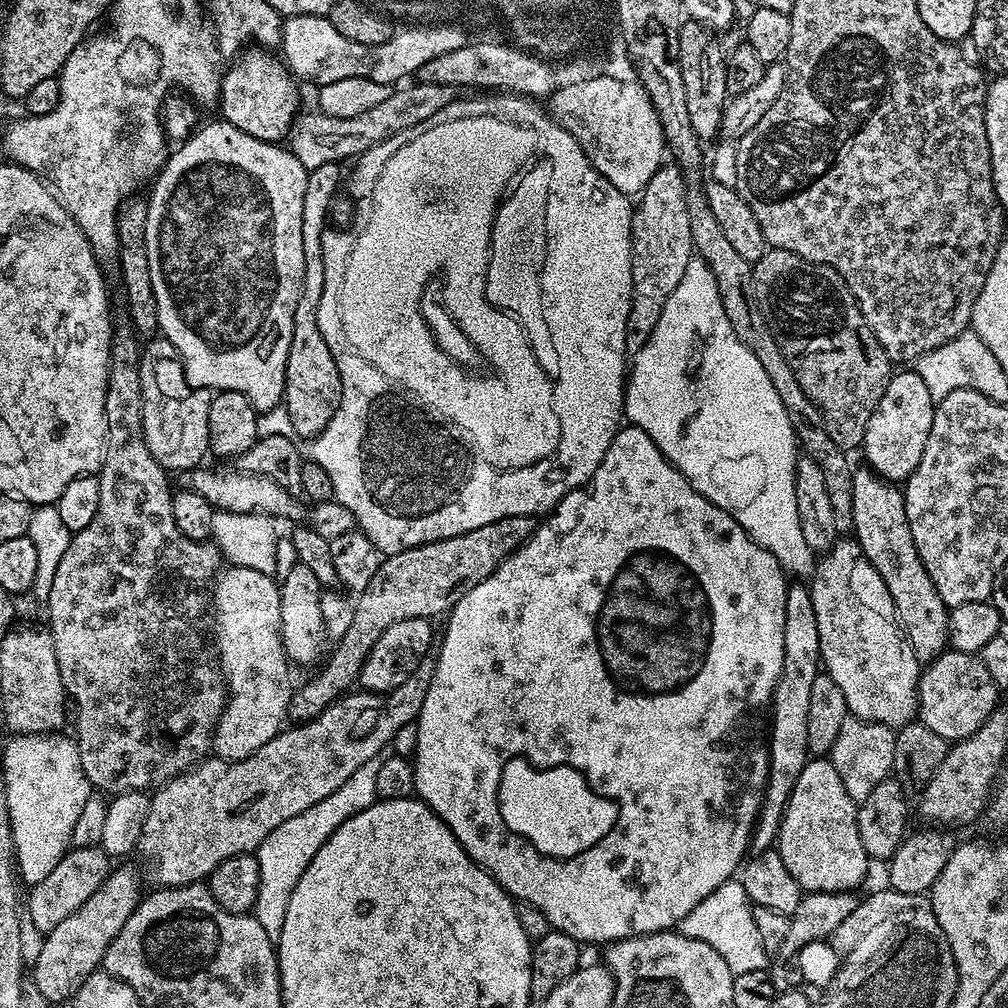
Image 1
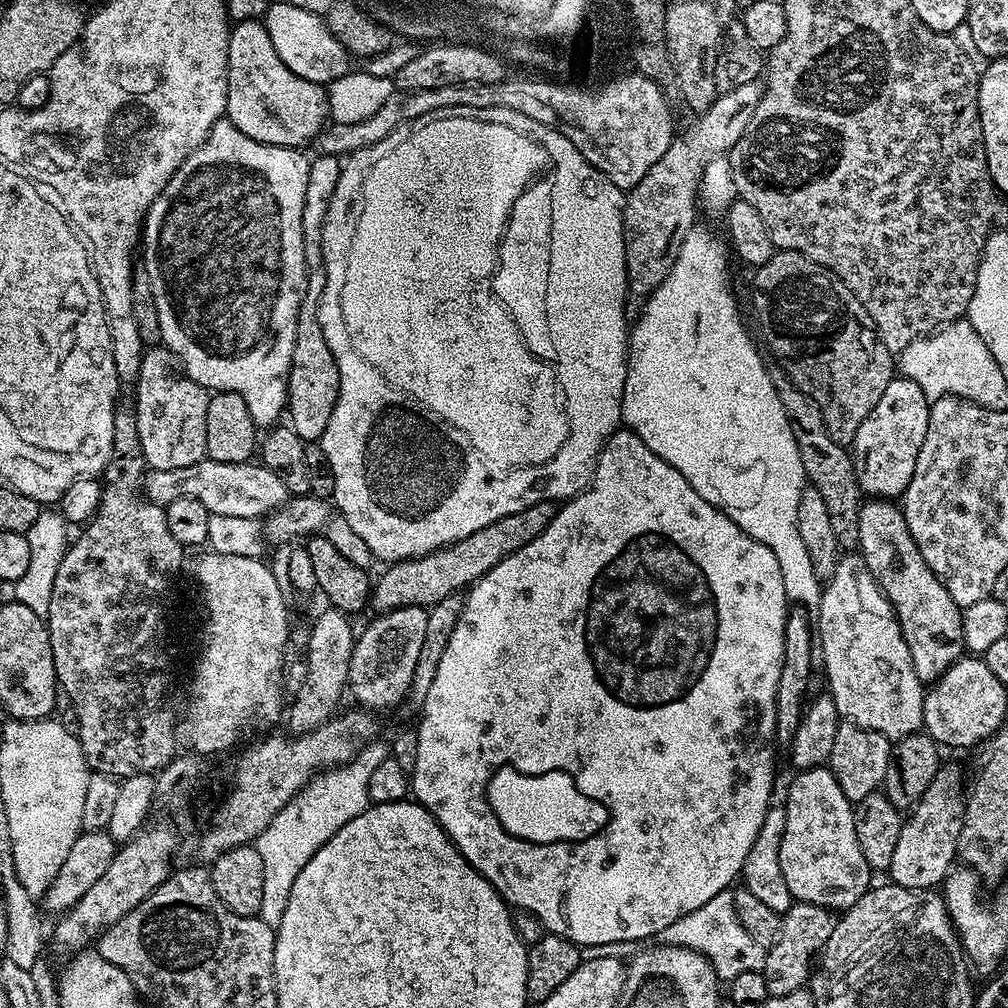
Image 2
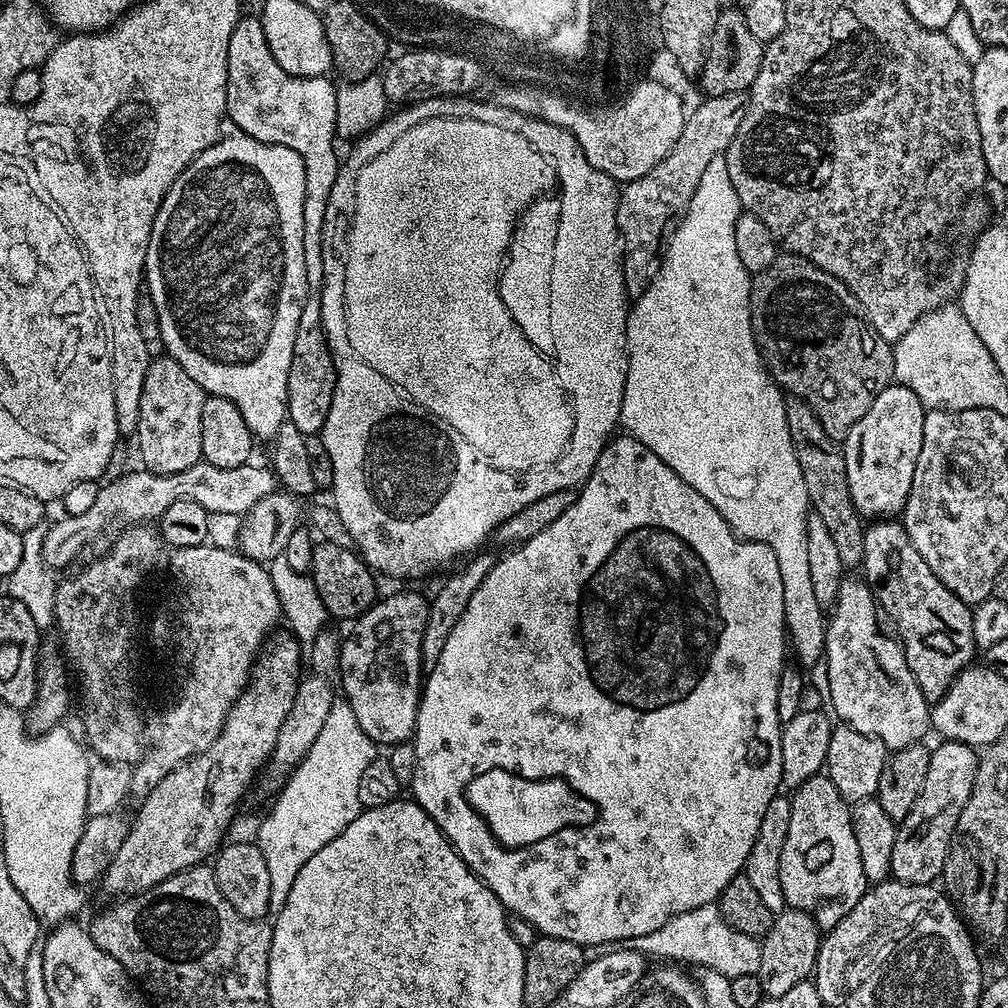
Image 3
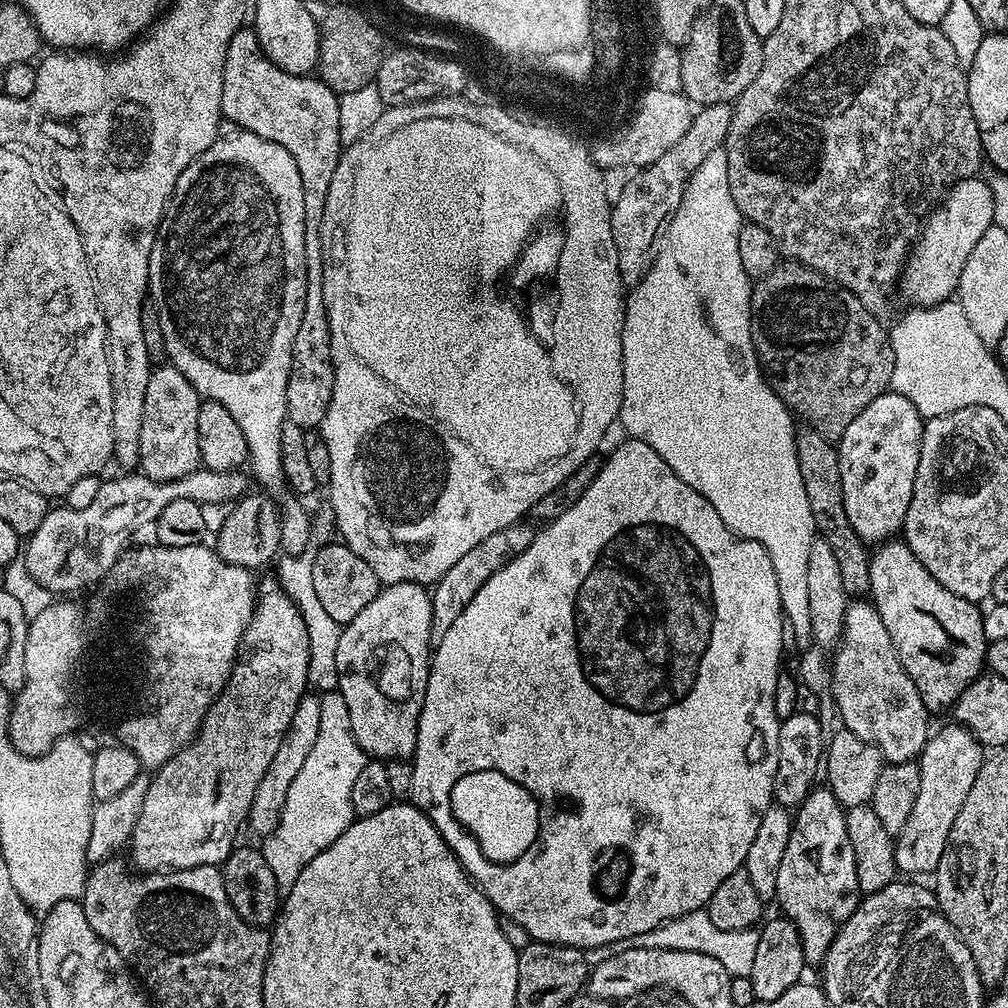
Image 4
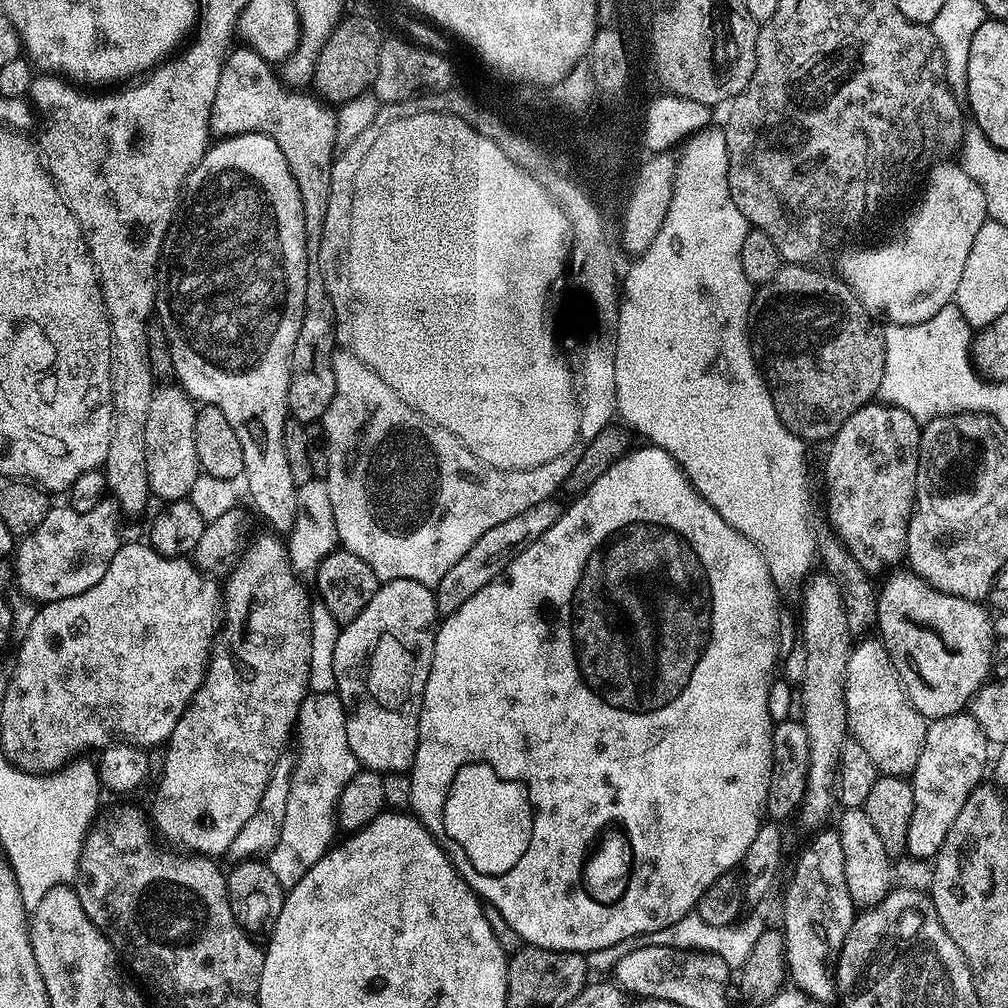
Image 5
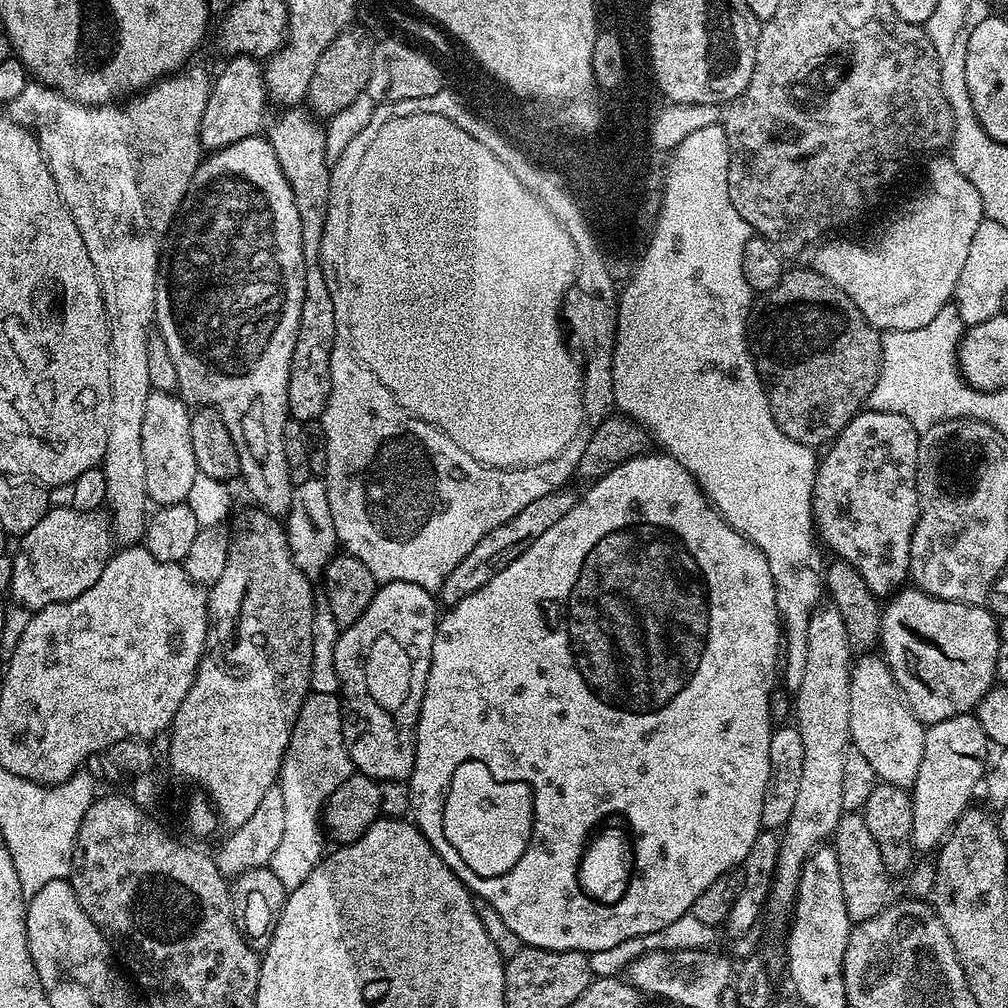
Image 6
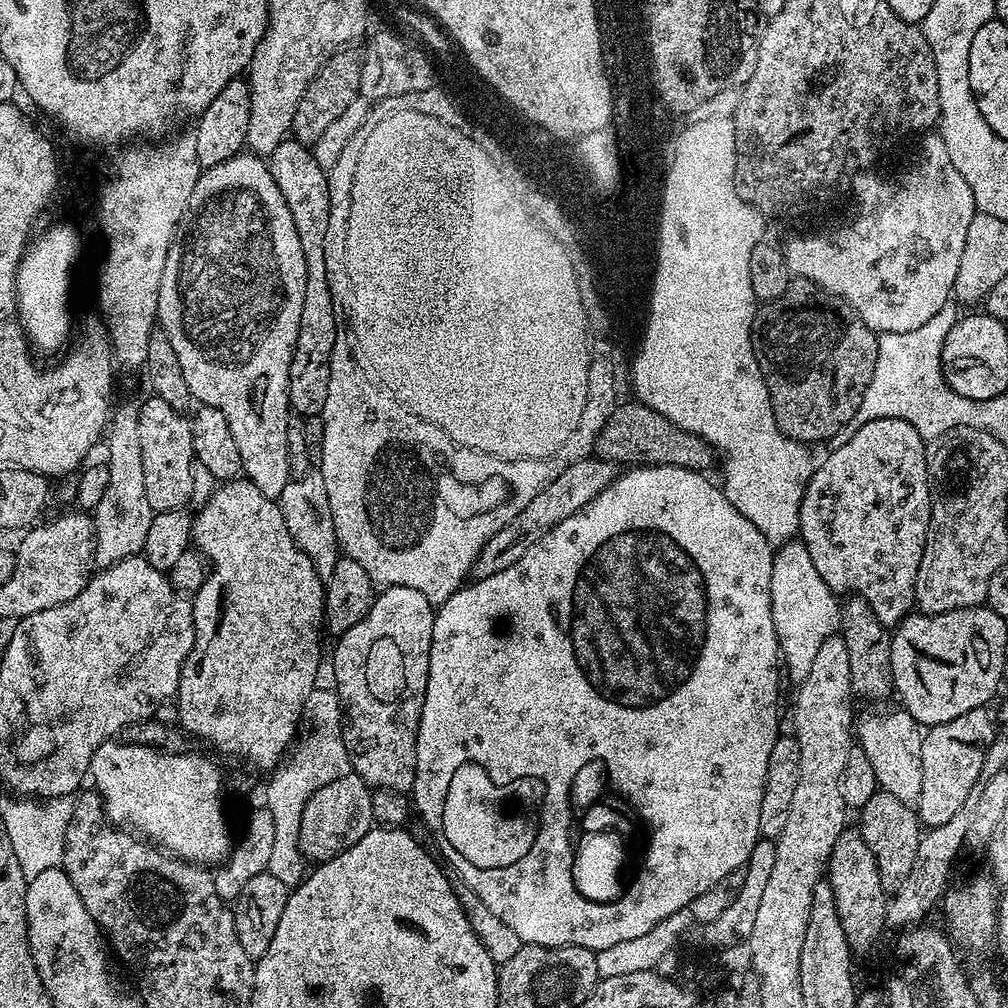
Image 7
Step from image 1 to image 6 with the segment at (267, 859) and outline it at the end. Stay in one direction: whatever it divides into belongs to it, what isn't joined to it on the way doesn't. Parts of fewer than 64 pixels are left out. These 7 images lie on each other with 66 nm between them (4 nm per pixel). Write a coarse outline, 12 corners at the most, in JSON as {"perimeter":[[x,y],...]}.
{"perimeter":[[309,691],[278,786],[271,870],[302,886],[325,855],[324,803],[354,774],[342,701]]}

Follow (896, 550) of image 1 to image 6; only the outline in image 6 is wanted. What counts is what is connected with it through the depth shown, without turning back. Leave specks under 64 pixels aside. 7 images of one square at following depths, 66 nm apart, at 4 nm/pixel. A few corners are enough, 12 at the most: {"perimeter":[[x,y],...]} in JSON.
{"perimeter":[[899,589],[879,647],[925,726],[996,680],[987,607]]}

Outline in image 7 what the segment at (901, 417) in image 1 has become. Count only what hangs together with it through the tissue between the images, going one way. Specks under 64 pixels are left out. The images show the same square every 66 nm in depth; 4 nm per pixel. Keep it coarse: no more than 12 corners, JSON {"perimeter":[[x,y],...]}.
{"perimeter":[[856,429],[815,465],[799,539],[885,626],[913,611],[924,437]]}

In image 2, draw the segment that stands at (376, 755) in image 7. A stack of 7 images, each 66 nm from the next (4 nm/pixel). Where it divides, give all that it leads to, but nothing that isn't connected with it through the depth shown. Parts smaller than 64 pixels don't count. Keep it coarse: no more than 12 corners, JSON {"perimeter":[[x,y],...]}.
{"perimeter":[[428,608],[379,613],[356,636],[350,696],[405,703]]}

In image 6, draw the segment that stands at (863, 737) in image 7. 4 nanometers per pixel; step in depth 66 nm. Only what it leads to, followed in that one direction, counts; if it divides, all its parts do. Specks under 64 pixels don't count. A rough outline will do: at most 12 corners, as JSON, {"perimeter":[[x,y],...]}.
{"perimeter":[[888,662],[853,663],[851,747],[911,789],[925,725]]}

